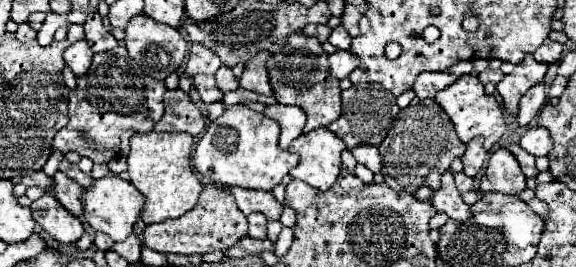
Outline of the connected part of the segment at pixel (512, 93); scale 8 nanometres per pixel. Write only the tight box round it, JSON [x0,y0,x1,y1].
[496,54,548,114]

